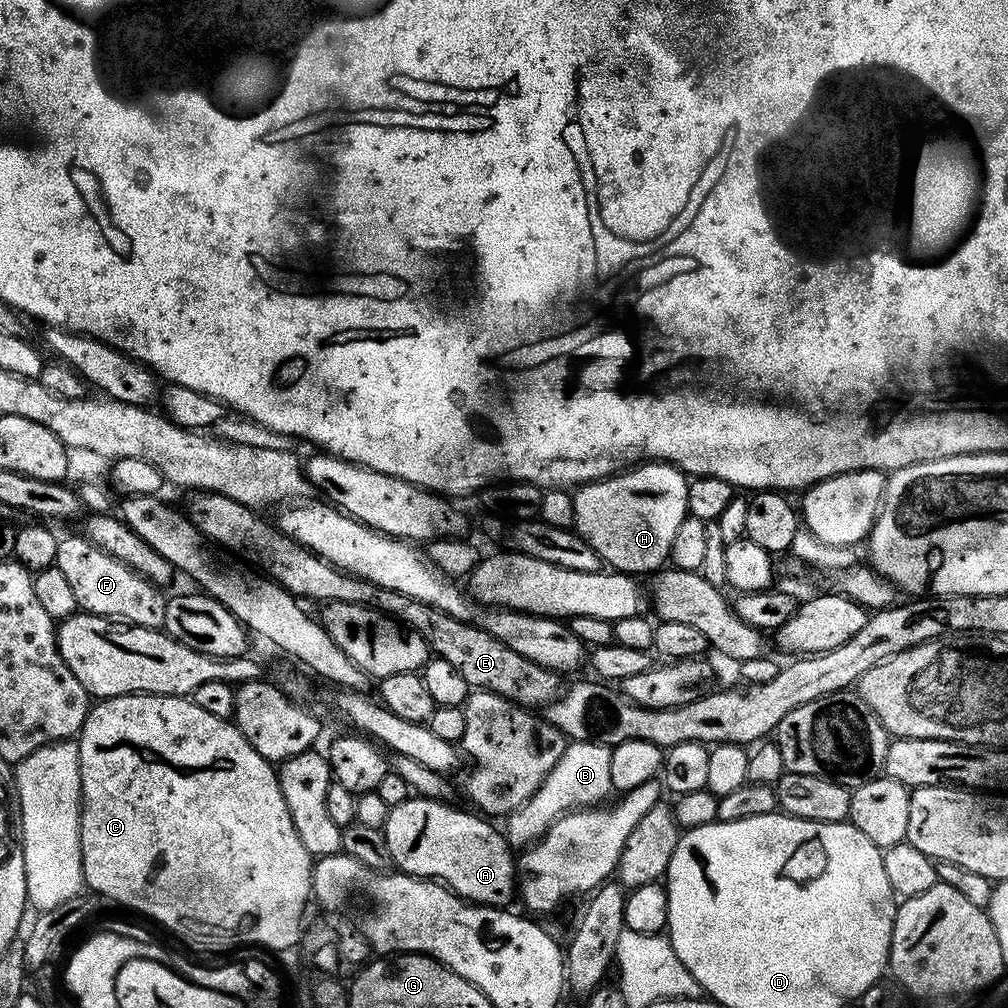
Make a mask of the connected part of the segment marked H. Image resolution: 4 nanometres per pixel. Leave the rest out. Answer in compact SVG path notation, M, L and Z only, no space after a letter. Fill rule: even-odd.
M645 462L604 480L581 484L572 492L575 531L580 533L583 540L590 542L590 546L594 546L609 569L629 574L655 573L665 567L670 546L674 546L674 534L678 534L678 526L682 526L689 515L686 502L688 482L689 477L672 464Z

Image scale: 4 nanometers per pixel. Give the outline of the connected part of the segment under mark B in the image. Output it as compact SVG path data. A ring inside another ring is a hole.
M595 740L569 743L568 749L558 758L554 770L546 774L542 786L538 786L535 794L521 808L514 810L506 817L506 839L509 845L531 845L544 835L544 831L552 825L559 816L568 812L587 810L599 805L607 792L613 791L610 782L610 758L612 748L606 744L598 744Z

